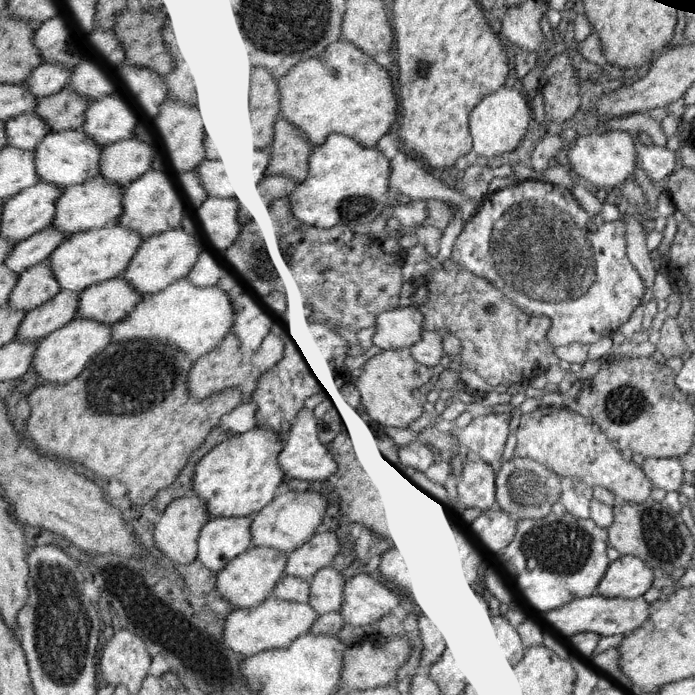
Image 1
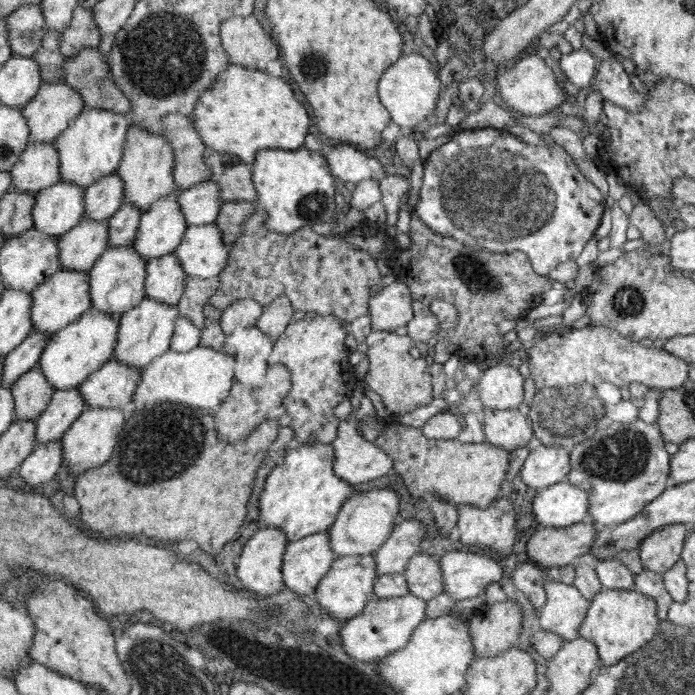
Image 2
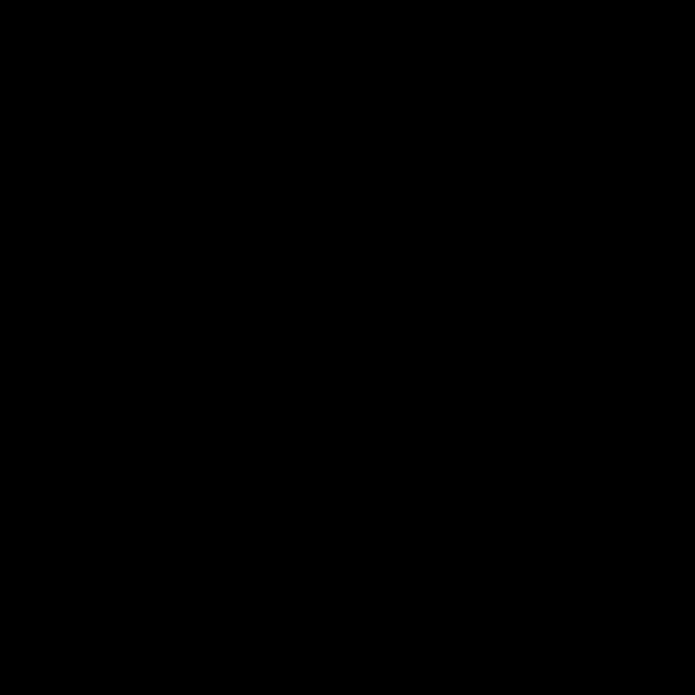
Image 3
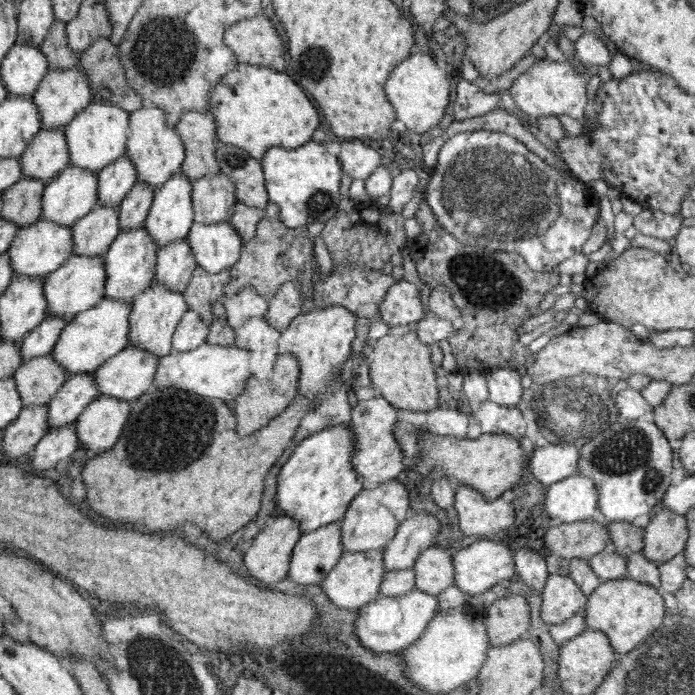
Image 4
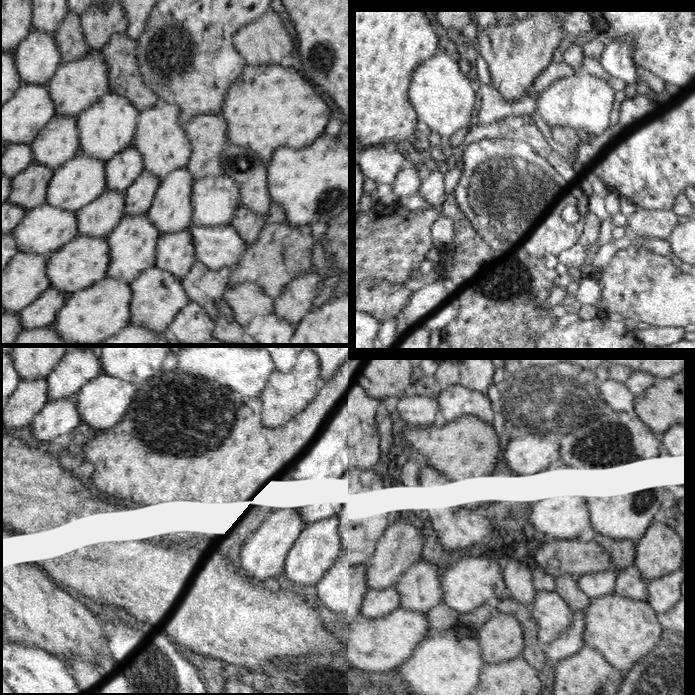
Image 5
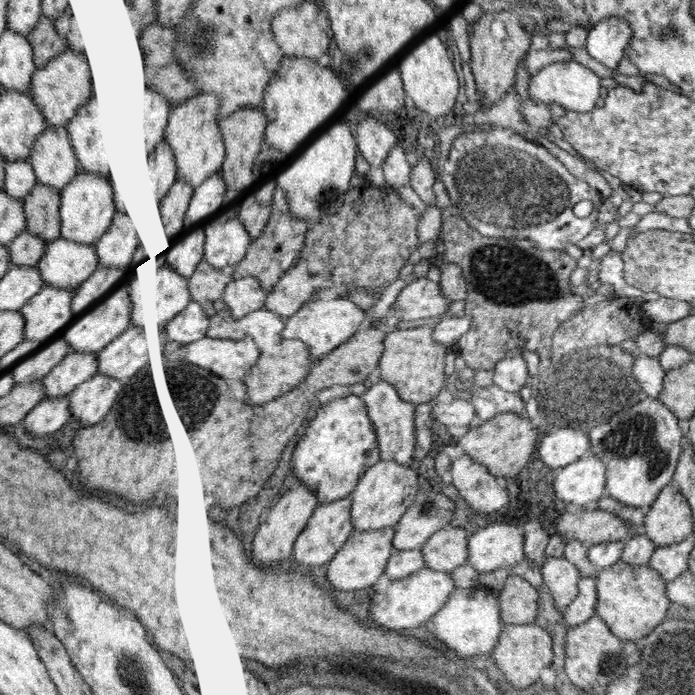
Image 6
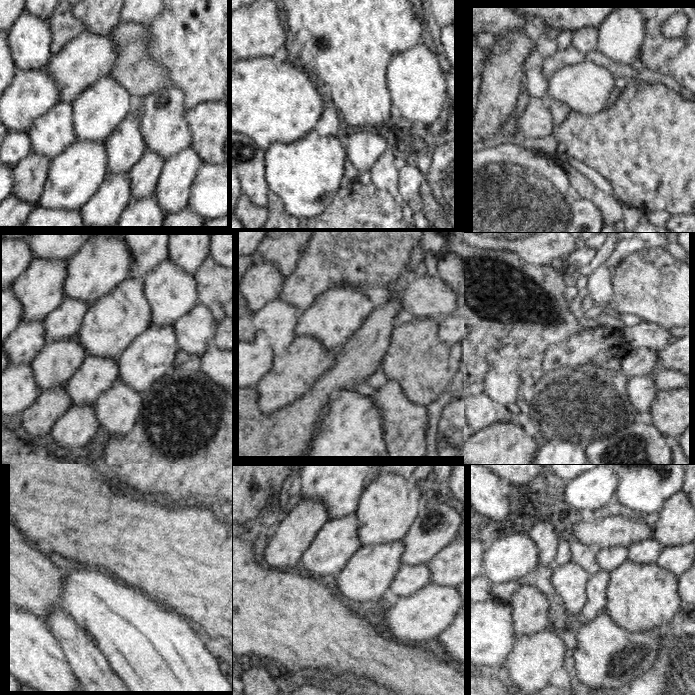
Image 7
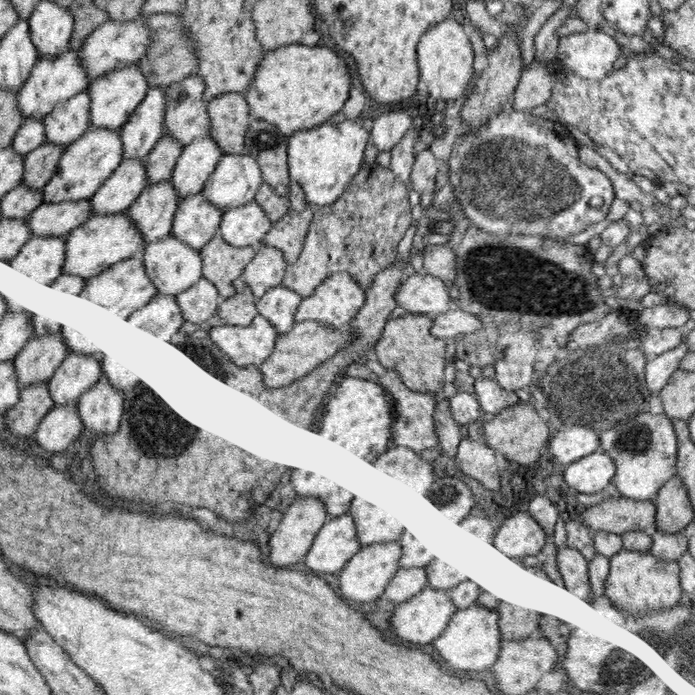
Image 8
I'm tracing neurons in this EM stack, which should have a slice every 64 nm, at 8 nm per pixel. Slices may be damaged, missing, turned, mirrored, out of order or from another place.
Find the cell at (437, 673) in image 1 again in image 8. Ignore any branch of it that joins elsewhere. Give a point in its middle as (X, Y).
(573, 565)

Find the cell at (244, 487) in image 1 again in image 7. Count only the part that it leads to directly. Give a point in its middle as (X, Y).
(350, 448)

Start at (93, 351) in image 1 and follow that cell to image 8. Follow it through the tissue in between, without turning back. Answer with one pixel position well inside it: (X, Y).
(102, 410)

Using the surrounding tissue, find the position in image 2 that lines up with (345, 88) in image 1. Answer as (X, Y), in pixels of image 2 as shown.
(247, 108)

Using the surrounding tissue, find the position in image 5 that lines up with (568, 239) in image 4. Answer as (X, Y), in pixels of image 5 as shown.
(563, 231)

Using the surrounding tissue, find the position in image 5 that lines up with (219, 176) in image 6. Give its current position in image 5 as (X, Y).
(191, 164)

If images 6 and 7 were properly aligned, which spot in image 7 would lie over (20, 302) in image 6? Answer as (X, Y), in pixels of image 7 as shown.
(6, 284)

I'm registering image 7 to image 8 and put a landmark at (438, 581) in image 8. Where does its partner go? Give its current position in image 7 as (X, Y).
(451, 574)

